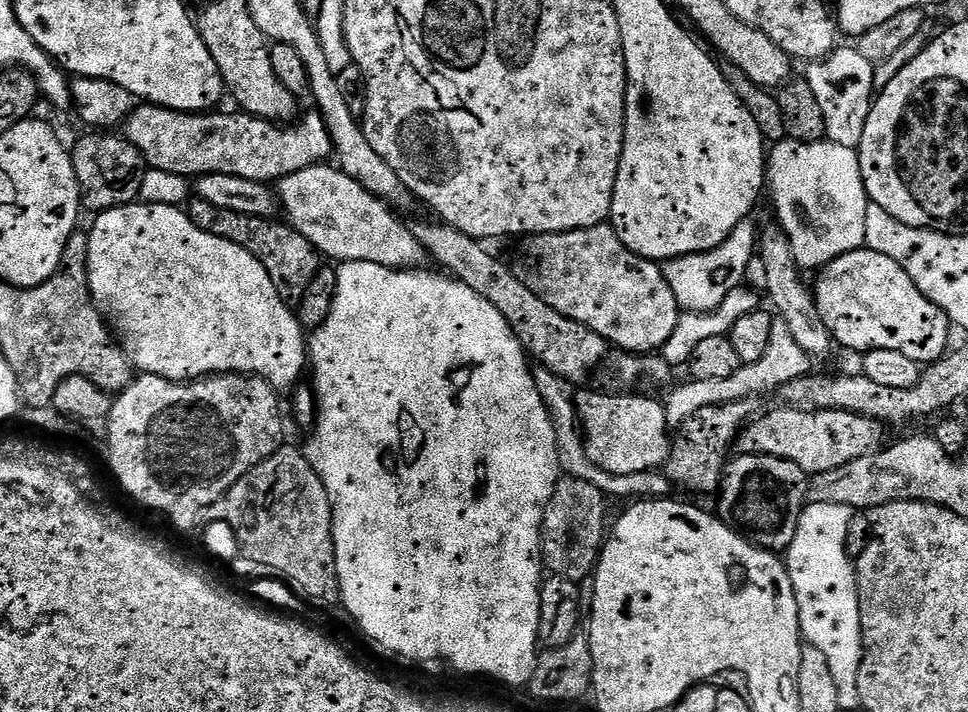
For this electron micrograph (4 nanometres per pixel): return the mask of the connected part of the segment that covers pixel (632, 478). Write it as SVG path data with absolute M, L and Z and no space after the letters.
M543 366L535 367L533 376L536 389L539 396L544 399L544 405L547 407L547 412L555 428L555 446L558 448L559 468L563 475L590 482L592 486L596 486L601 493L610 498L612 496L626 498L625 500L666 498L673 493L674 485L665 473L649 470L647 472L635 472L632 475L612 475L590 462L590 458L585 452L579 420L576 417L575 401L573 395L567 392L567 390L569 391L567 383Z

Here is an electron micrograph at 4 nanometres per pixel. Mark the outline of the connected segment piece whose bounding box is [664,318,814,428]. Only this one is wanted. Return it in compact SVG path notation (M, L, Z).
M773 319L770 342L762 358L758 358L758 362L741 364L739 370L730 374L728 378L685 379L685 384L676 387L668 398L665 398L664 413L668 425L672 428L679 427L690 414L694 414L694 410L702 406L718 406L735 400L756 398L759 392L775 393L786 382L809 375L813 371L812 364L814 364L813 357L808 356L806 350L802 350L802 346L798 346L794 334L790 334L790 326L786 326L786 322L782 319Z

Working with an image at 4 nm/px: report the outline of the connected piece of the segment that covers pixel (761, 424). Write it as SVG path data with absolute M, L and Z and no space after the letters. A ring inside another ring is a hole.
M779 407L761 416L753 415L740 429L734 444L743 455L782 458L794 462L794 466L802 466L809 477L814 477L826 474L826 470L838 470L838 466L846 466L846 462L854 462L854 458L879 452L885 443L885 425L879 420L842 410Z

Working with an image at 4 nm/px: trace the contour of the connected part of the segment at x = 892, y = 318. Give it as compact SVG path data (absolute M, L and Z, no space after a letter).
M867 246L846 252L819 269L814 295L818 314L826 322L828 332L837 345L853 348L857 354L874 350L902 350L906 358L914 358L921 366L939 360L949 351L947 314L934 306L914 286L910 274L886 258L871 252Z

